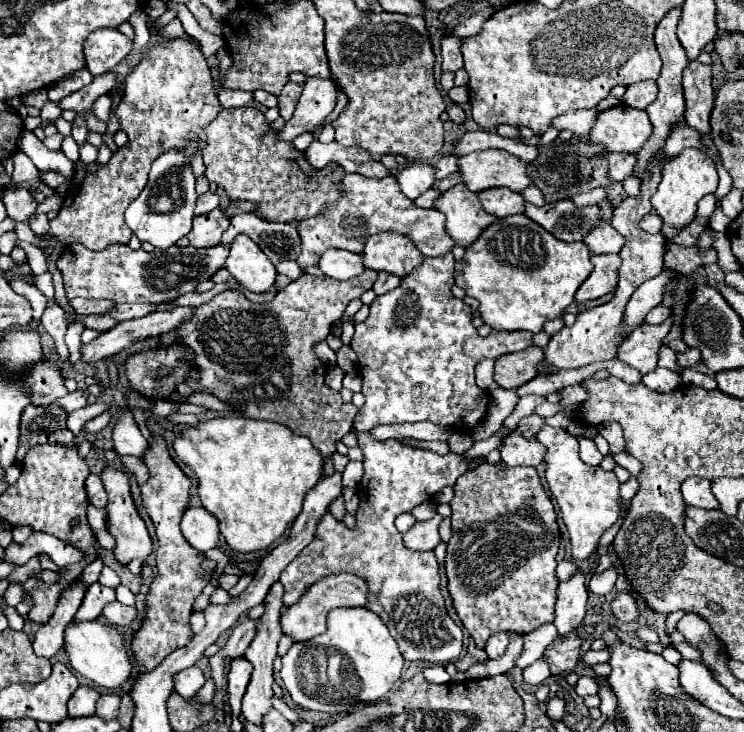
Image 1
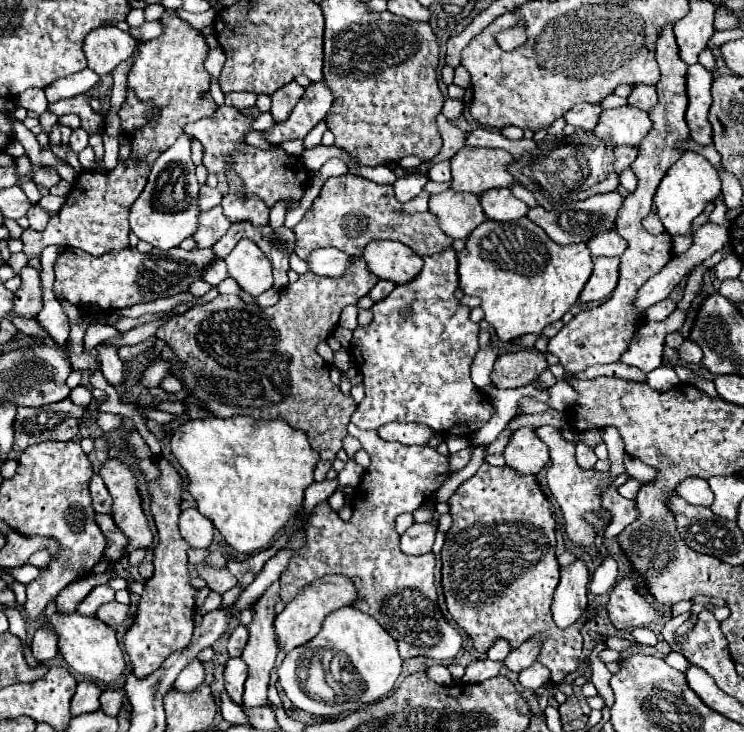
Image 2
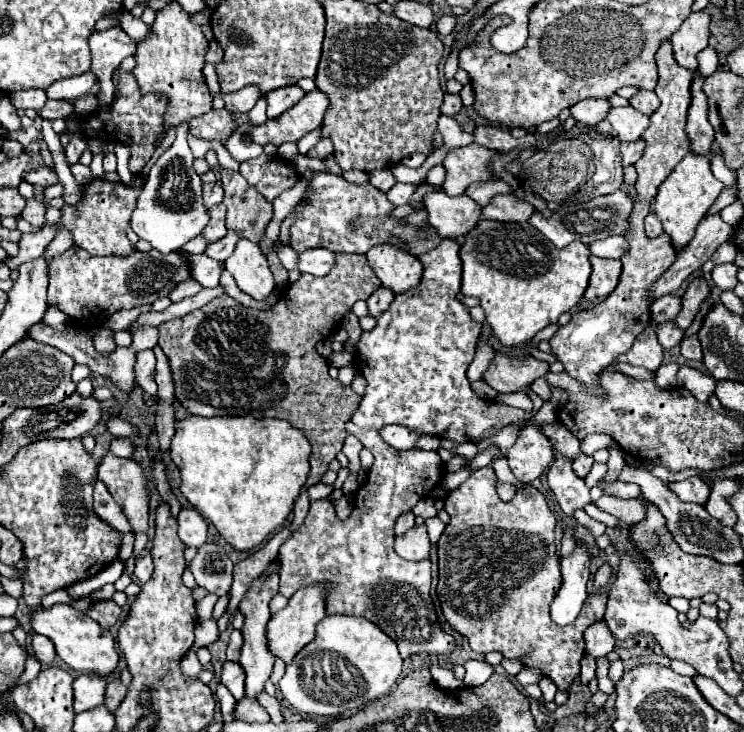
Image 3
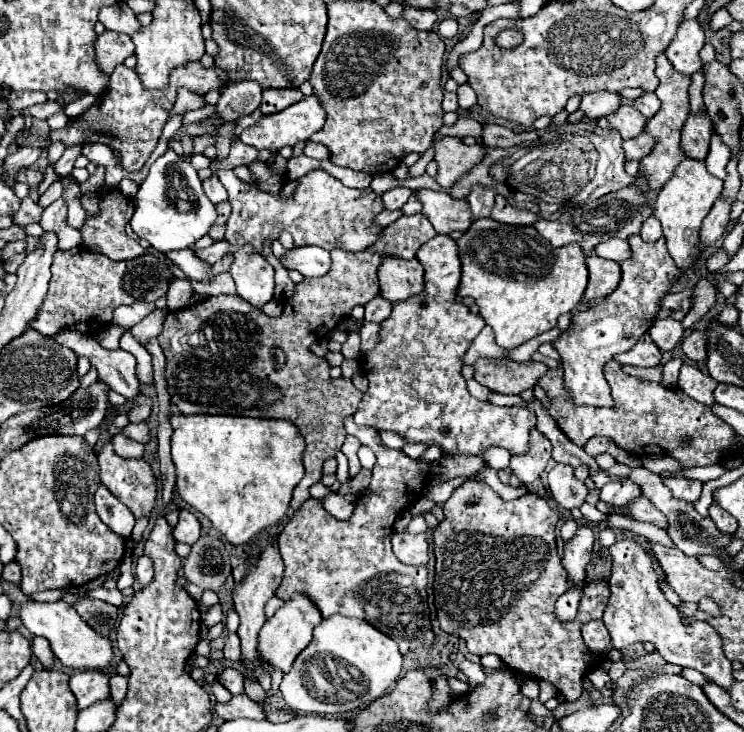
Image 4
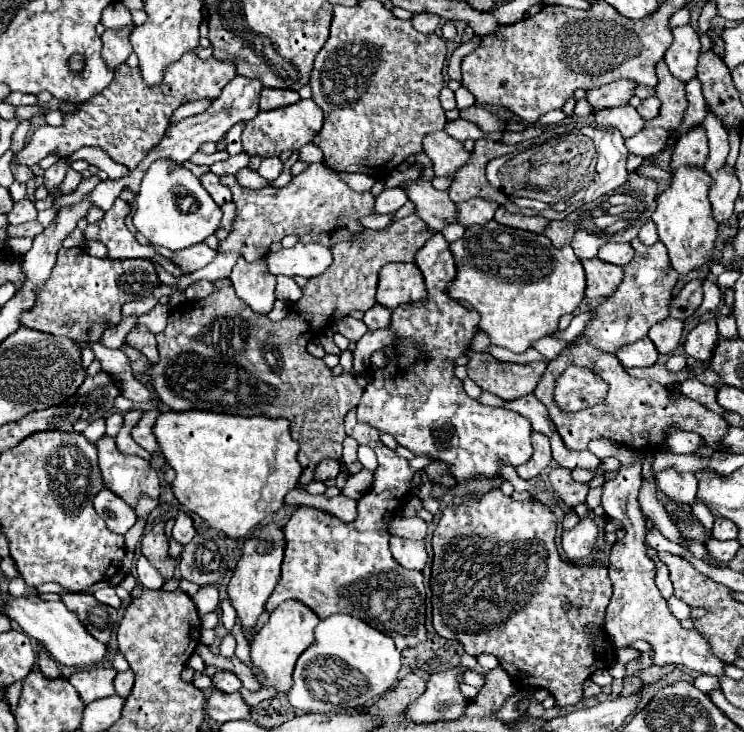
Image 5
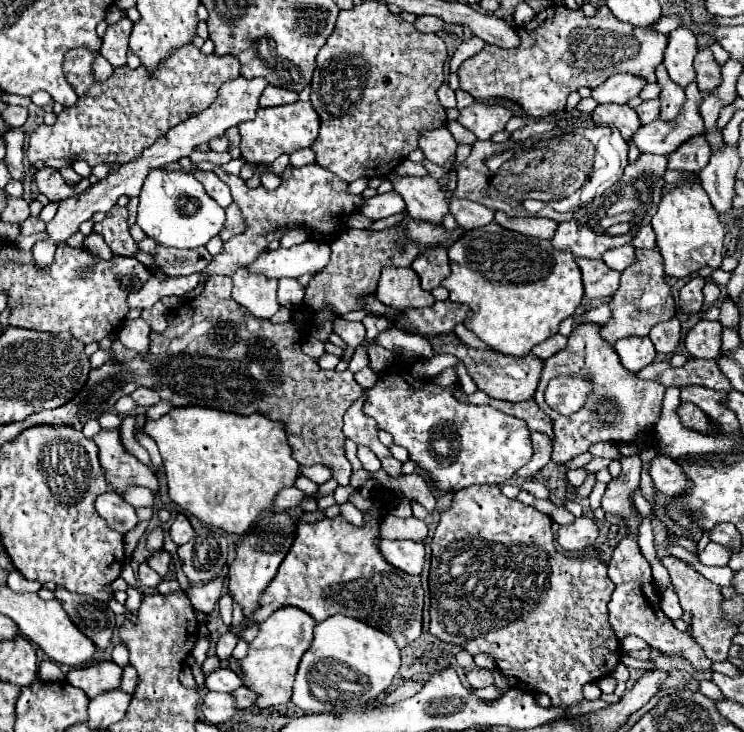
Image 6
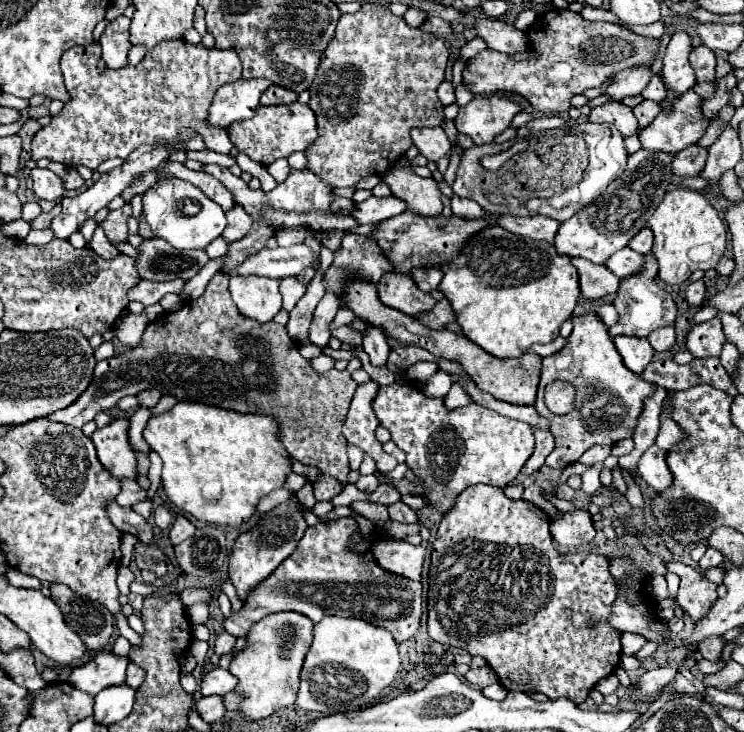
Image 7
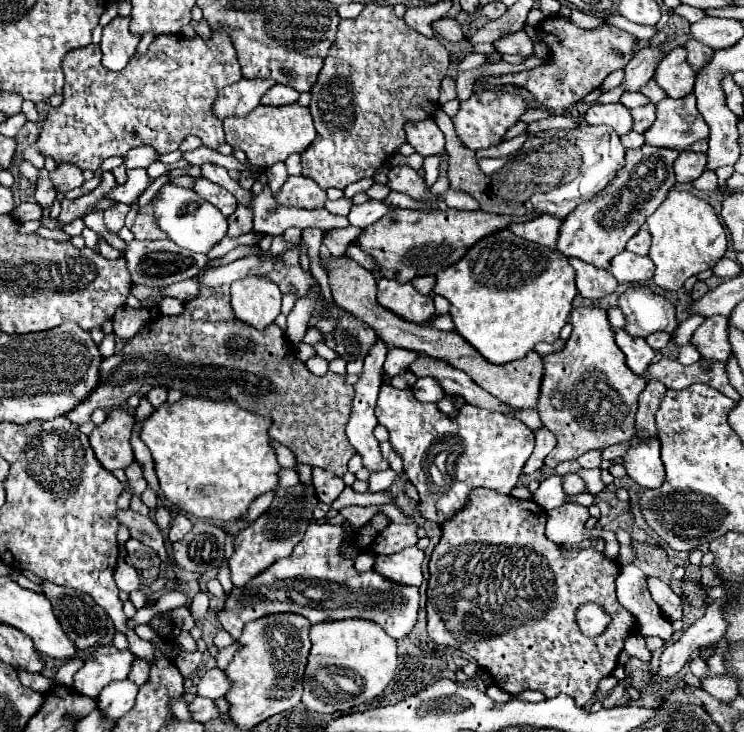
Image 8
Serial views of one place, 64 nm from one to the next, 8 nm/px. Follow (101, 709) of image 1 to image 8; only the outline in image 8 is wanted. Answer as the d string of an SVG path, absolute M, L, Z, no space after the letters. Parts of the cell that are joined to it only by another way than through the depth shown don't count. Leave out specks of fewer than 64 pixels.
M136 660L134 662L134 666L132 666L132 672L130 672L130 680L132 682L136 682L138 686L142 686L142 684L146 684L146 680L148 680L148 672L150 672L150 664L146 662L146 660Z

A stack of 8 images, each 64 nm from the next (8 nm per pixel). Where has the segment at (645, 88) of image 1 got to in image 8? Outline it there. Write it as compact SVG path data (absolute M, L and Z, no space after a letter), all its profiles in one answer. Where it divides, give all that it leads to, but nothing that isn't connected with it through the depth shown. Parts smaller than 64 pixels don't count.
M648 104L648 106L642 106L642 108L634 108L632 110L632 120L634 120L632 130L644 134L654 124L654 118L656 118L654 104Z

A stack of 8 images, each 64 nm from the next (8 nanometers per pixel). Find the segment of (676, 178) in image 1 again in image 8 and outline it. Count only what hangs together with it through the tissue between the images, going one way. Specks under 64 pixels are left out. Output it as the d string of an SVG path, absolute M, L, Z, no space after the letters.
M670 190L668 198L646 220L646 224L652 236L648 258L656 264L654 284L668 292L682 288L690 276L714 268L728 248L724 224L716 216L714 208L690 192Z

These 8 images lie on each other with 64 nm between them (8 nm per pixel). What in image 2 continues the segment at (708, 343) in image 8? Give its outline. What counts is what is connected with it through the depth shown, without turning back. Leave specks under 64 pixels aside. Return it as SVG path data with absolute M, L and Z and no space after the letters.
M684 340L682 342L682 346L678 348L678 352L680 352L680 358L684 360L684 362L688 362L688 364L698 364L700 360L702 360L702 350L700 350L700 346L696 346L692 340Z

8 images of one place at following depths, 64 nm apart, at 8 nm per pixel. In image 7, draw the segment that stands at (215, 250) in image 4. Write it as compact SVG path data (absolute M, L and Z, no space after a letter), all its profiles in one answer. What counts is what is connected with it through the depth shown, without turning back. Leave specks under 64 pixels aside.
M150 238L138 246L136 268L142 280L166 282L166 280L188 280L210 260L204 250L178 250L166 240Z

